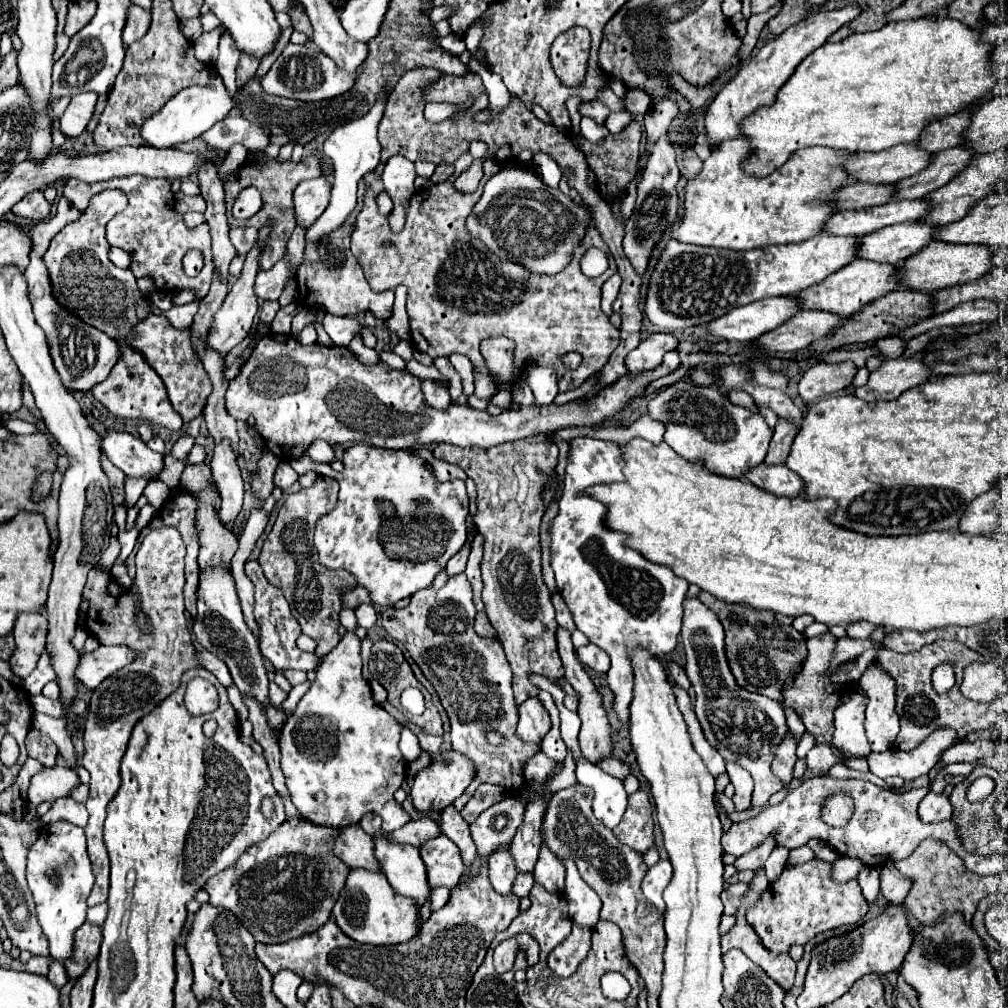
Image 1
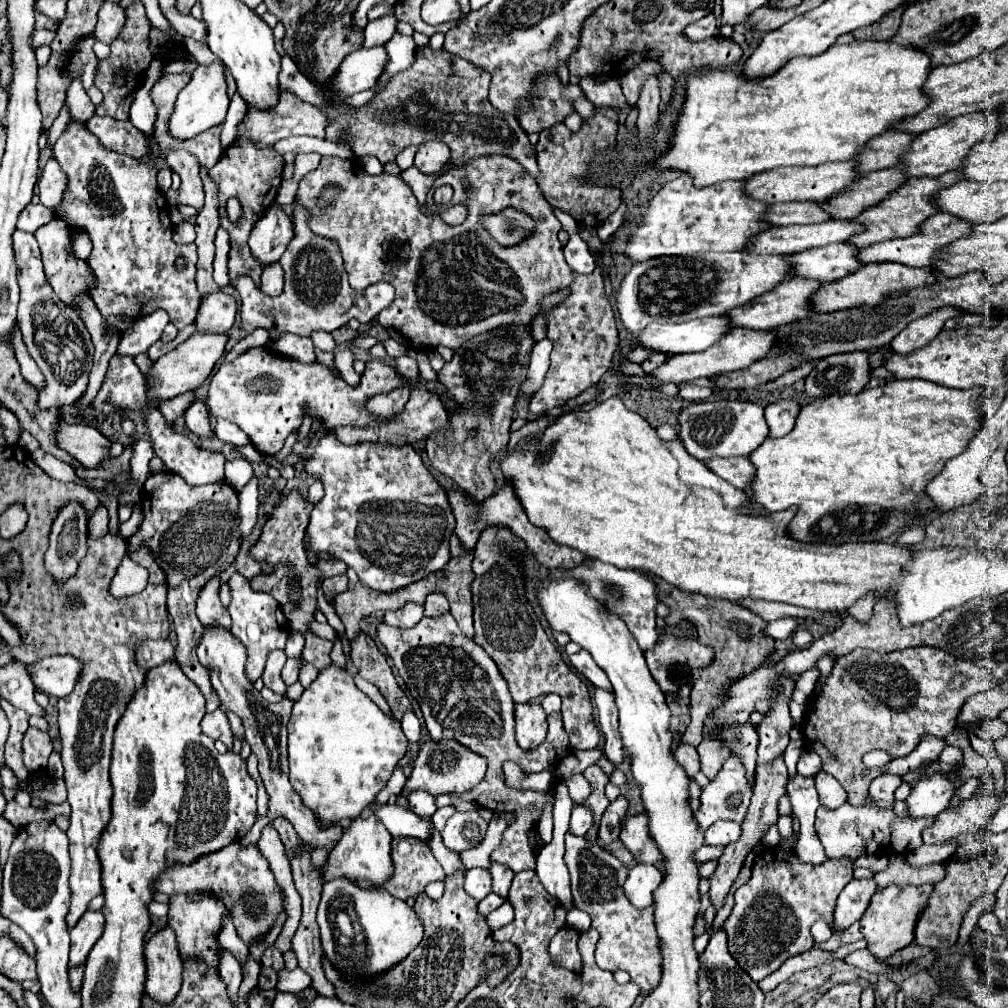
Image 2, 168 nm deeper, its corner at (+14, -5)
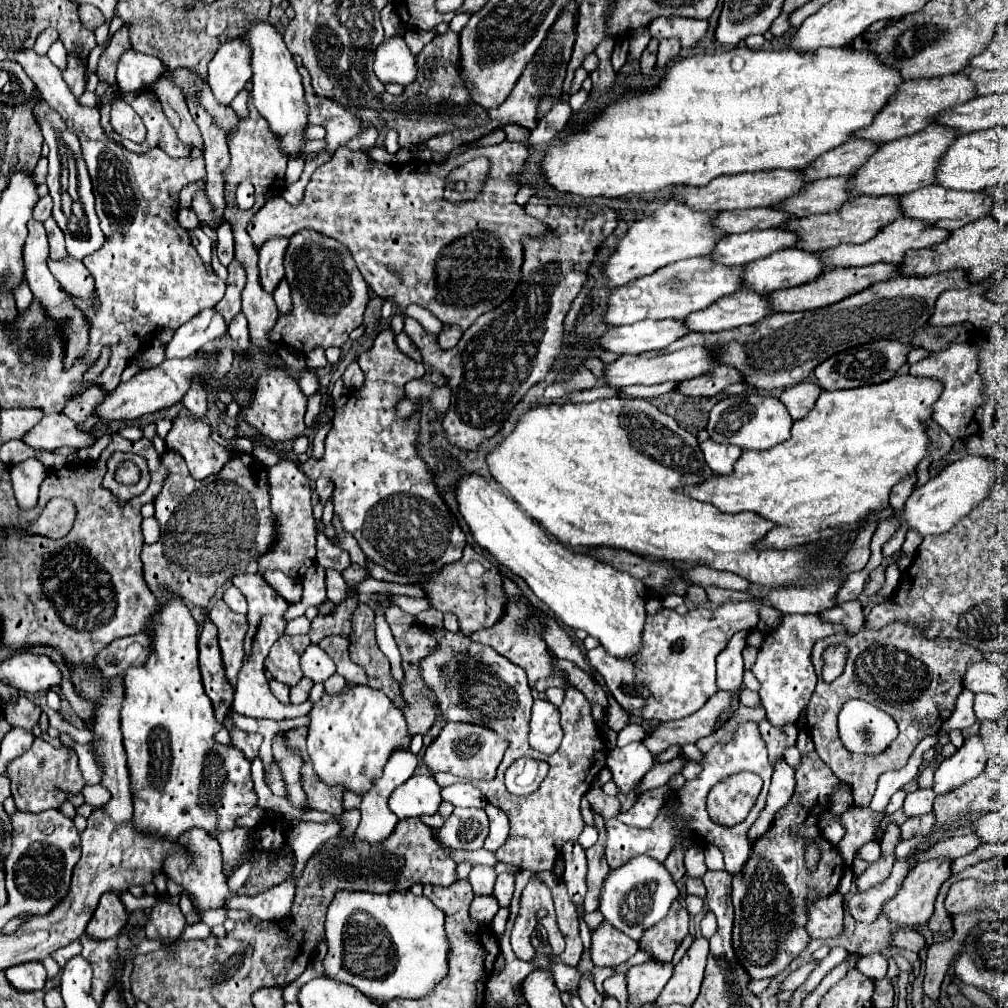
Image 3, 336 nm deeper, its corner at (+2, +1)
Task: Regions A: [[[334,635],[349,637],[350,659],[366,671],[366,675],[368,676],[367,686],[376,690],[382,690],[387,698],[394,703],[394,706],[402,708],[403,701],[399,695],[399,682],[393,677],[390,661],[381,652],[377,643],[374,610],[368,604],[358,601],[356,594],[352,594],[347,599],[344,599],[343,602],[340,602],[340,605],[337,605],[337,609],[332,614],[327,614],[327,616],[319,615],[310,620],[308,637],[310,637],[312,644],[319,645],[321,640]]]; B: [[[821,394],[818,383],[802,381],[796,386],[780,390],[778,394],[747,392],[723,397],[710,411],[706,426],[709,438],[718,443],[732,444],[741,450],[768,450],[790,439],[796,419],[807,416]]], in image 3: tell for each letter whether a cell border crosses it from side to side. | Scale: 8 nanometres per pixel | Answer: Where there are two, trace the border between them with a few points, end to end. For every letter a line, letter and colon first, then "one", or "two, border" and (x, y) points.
A: two, border (359, 601), (349, 618), (349, 636)
B: two, border (777, 395), (785, 408), (794, 421)

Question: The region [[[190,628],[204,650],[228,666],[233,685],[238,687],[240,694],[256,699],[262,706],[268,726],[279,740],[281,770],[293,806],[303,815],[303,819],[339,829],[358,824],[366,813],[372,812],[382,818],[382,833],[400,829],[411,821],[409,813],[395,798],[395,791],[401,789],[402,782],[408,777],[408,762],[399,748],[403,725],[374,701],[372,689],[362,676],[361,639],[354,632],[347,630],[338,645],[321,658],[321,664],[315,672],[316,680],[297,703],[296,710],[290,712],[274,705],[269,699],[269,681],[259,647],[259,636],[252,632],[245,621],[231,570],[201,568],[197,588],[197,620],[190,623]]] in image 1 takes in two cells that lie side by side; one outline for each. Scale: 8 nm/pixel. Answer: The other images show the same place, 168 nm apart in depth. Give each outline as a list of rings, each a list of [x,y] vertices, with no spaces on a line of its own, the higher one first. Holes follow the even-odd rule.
[[[201,568],[200,584],[197,588],[197,620],[190,623],[191,632],[204,648],[228,666],[233,685],[245,698],[256,699],[262,706],[262,711],[268,726],[279,738],[285,720],[292,712],[283,710],[269,699],[269,681],[263,655],[259,647],[259,636],[256,636],[248,626],[237,597],[234,578],[227,568]]]
[[[347,630],[344,636],[340,638],[338,645],[328,653],[328,655],[321,658],[321,664],[316,670],[316,680],[311,683],[309,691],[302,696],[299,703],[297,703],[296,710],[289,715],[289,719],[285,720],[284,728],[281,728],[279,740],[279,748],[281,754],[281,770],[284,772],[286,785],[288,786],[289,794],[293,806],[296,806],[297,811],[303,815],[303,819],[307,819],[316,825],[326,827],[344,828],[348,825],[358,824],[360,819],[368,812],[375,813],[382,818],[382,833],[395,831],[400,829],[405,823],[411,821],[409,813],[406,813],[402,804],[397,803],[395,798],[395,791],[401,789],[402,782],[407,776],[408,762],[402,752],[400,752],[399,742],[402,733],[403,725],[401,725],[393,715],[383,709],[372,696],[372,689],[366,679],[362,676],[362,656],[361,656],[361,639],[354,634],[354,632]]]

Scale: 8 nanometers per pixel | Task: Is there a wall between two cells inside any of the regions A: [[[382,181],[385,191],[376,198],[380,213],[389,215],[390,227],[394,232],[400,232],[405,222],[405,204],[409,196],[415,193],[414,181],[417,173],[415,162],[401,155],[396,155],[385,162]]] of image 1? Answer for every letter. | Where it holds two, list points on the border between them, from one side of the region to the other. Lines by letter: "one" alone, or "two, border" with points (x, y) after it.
A: two, border (386, 190), (392, 199), (390, 214)

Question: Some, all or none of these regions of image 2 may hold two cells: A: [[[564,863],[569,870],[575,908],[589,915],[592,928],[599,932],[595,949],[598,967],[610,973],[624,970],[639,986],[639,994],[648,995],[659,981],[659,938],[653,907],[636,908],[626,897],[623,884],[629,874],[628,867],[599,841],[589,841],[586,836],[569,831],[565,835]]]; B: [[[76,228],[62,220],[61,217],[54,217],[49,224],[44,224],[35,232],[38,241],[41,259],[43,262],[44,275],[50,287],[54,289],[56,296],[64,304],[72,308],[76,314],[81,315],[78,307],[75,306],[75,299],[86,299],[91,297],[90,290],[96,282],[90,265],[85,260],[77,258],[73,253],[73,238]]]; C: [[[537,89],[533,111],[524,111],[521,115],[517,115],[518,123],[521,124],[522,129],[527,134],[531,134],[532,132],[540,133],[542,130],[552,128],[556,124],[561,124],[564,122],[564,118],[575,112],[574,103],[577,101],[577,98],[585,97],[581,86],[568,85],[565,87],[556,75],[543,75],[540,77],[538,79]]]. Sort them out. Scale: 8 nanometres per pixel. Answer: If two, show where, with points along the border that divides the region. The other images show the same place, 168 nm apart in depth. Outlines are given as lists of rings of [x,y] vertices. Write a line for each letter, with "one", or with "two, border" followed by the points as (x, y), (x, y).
A: one
B: one
C: one

